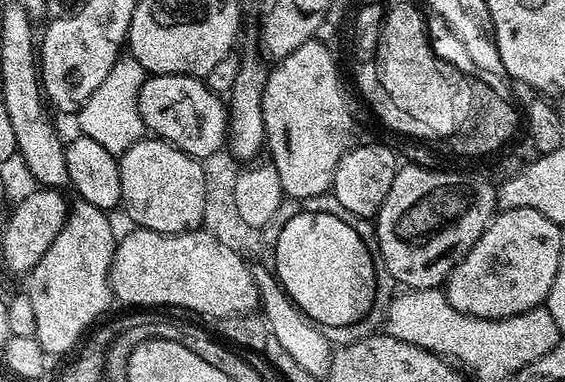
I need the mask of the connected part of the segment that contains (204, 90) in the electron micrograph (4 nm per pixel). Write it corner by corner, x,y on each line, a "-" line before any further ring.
152,75
145,78
138,93
138,113
142,113
145,128
155,138
163,139
182,153
191,155
193,159
203,161
225,146
229,112
226,110
225,100
215,95
203,78
195,75

